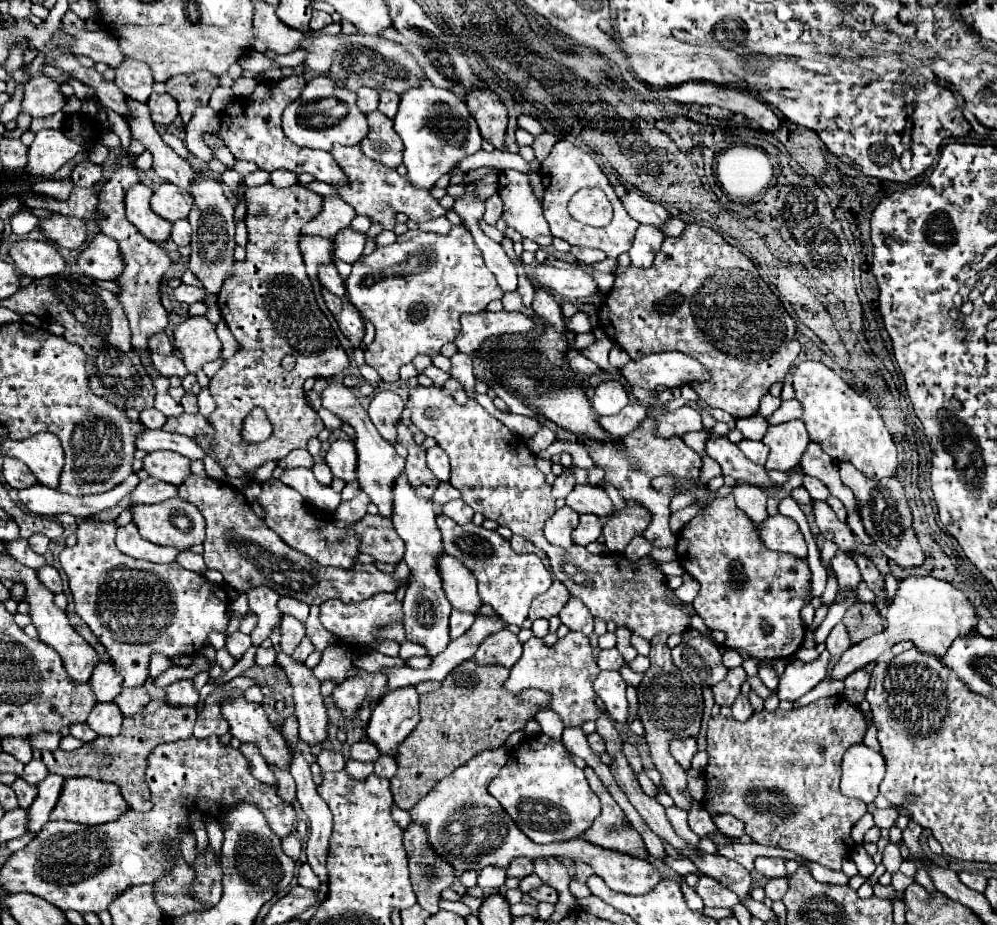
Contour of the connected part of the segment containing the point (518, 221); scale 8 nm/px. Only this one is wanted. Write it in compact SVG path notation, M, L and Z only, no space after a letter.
M503 169L499 171L499 189L505 203L503 219L509 227L517 229L525 239L535 241L537 245L551 245L551 233L549 225L543 217L541 201L533 193L531 181L525 173Z

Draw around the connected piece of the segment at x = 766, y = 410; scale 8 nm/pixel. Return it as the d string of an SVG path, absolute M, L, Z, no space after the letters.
M765 395L763 399L761 399L761 409L759 409L759 415L763 415L763 417L769 417L771 413L775 413L777 409L779 409L779 405L781 405L781 399L777 399L777 397L773 397L773 395Z

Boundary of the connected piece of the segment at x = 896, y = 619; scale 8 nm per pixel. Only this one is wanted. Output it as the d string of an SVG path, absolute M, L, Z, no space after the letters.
M907 577L899 581L899 589L895 595L895 603L885 613L885 631L879 635L871 635L869 639L859 641L857 645L849 647L841 659L835 663L827 679L843 681L853 671L863 669L865 665L877 661L899 641L911 641L917 649L925 653L933 653L943 657L951 643L957 637L965 637L977 631L977 613L963 591L955 589L951 583L935 579L935 577Z

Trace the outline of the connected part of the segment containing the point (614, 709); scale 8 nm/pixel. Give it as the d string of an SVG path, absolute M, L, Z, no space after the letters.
M601 671L593 683L595 693L603 699L607 713L617 723L629 719L629 703L625 697L625 681L617 671Z

